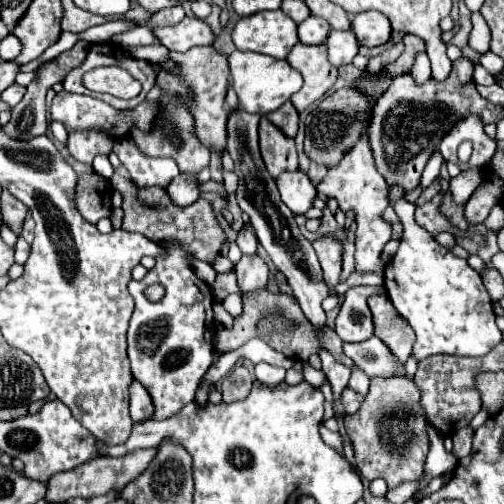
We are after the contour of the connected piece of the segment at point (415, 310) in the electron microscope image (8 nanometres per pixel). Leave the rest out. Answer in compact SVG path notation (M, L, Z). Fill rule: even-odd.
M399 186L389 188L389 200L395 206L403 224L397 254L385 266L384 287L397 312L417 334L413 356L423 360L433 354L457 354L481 358L489 354L501 340L501 330L495 324L493 302L483 286L481 276L467 264L465 258L439 246L435 238L413 220L415 206L403 200ZM429 236L429 240L411 240Z

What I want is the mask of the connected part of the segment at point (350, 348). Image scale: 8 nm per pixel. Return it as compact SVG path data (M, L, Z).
M369 338L361 344L345 344L345 356L349 356L369 378L389 378L389 376L405 376L405 364L393 358L393 352L377 338Z

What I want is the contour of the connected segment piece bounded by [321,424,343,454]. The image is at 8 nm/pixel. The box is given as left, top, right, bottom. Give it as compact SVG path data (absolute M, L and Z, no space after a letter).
M321 424L321 438L323 438L323 442L325 442L327 446L331 446L331 448L337 450L339 454L343 454L343 438L341 438L341 434L331 432L331 430L327 430L327 428Z

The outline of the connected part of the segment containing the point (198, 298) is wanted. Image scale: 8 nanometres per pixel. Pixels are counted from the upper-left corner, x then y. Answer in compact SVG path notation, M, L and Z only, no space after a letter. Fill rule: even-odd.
M165 246L169 256L157 258L153 270L141 282L131 280L129 292L135 298L135 312L129 322L129 360L137 382L145 386L155 404L153 420L165 420L177 414L187 402L195 398L201 376L213 364L213 294L207 282L201 282L189 266L189 254L179 246ZM165 280L165 298L161 302L149 302L143 296L147 284Z

